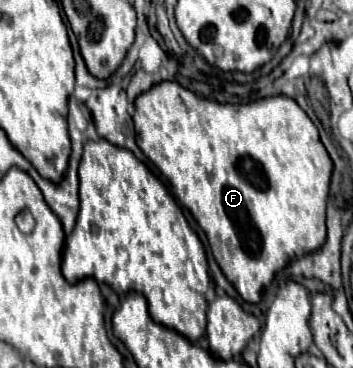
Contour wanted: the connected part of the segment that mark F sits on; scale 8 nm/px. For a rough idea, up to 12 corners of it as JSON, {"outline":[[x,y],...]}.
{"outline":[[292,97],[136,99],[142,153],[246,303],[326,241]]}

